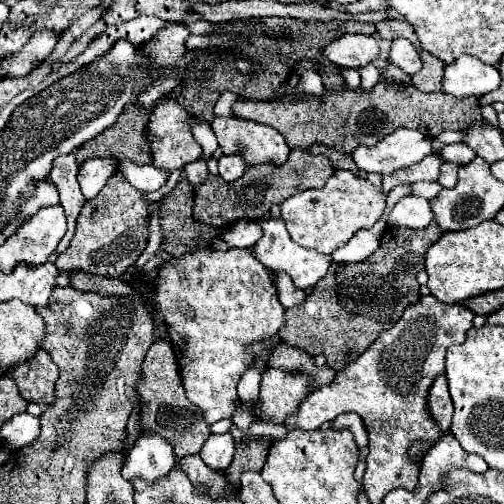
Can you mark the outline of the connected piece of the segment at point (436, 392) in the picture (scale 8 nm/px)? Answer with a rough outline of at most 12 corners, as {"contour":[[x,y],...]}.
{"contour":[[445,375],[429,391],[429,411],[443,431],[451,427],[453,403]]}

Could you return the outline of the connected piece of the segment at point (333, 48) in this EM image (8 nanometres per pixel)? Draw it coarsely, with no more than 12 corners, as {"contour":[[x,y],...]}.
{"contour":[[341,35],[323,47],[339,67],[361,69],[379,55],[371,35]]}

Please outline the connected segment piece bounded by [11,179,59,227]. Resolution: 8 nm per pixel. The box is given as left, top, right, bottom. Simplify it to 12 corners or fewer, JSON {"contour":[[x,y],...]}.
{"contour":[[49,179],[35,183],[35,195],[23,199],[11,223],[19,227],[35,211],[59,203],[57,187]]}

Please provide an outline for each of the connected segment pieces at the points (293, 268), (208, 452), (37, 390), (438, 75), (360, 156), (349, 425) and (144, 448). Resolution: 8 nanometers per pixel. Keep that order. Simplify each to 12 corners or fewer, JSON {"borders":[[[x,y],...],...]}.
{"borders":[[[281,217],[259,219],[253,255],[297,289],[323,279],[331,255],[291,241]],[[231,433],[209,435],[199,455],[225,471],[235,453]],[[41,349],[31,361],[11,367],[27,403],[55,399],[59,369]],[[423,51],[423,69],[411,77],[421,91],[439,91],[445,65]],[[399,129],[351,157],[363,171],[393,173],[431,155],[431,139]],[[339,415],[331,429],[349,429],[359,449],[367,447],[367,431],[359,415]],[[139,435],[123,477],[153,483],[167,477],[175,455],[167,439]]]}

